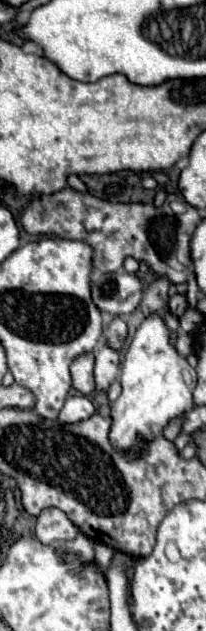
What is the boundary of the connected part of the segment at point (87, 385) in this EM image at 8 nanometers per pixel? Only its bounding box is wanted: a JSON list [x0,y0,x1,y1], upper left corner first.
[71,353,95,395]

